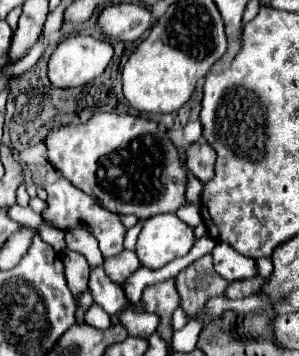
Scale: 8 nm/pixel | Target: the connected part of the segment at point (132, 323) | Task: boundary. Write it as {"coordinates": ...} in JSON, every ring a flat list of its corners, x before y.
{"coordinates":[[127,308,123,314,121,314,121,324,129,330,129,334,145,334,145,336,151,336,157,326,159,326,159,316,157,314,149,314,149,312,141,312,137,314,131,308]]}

